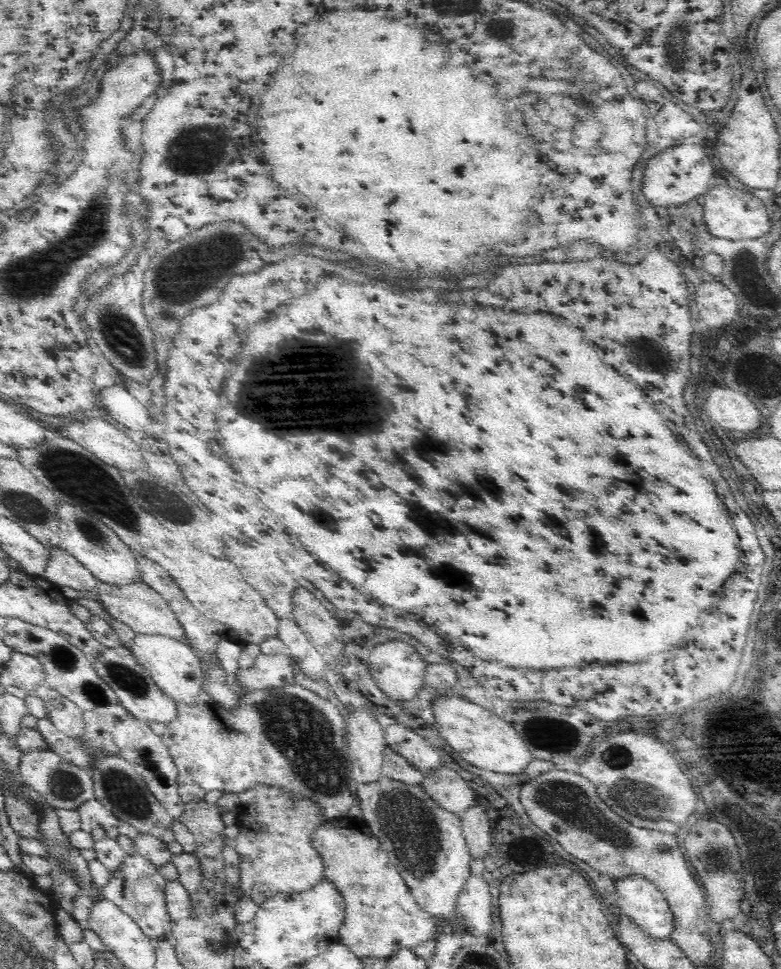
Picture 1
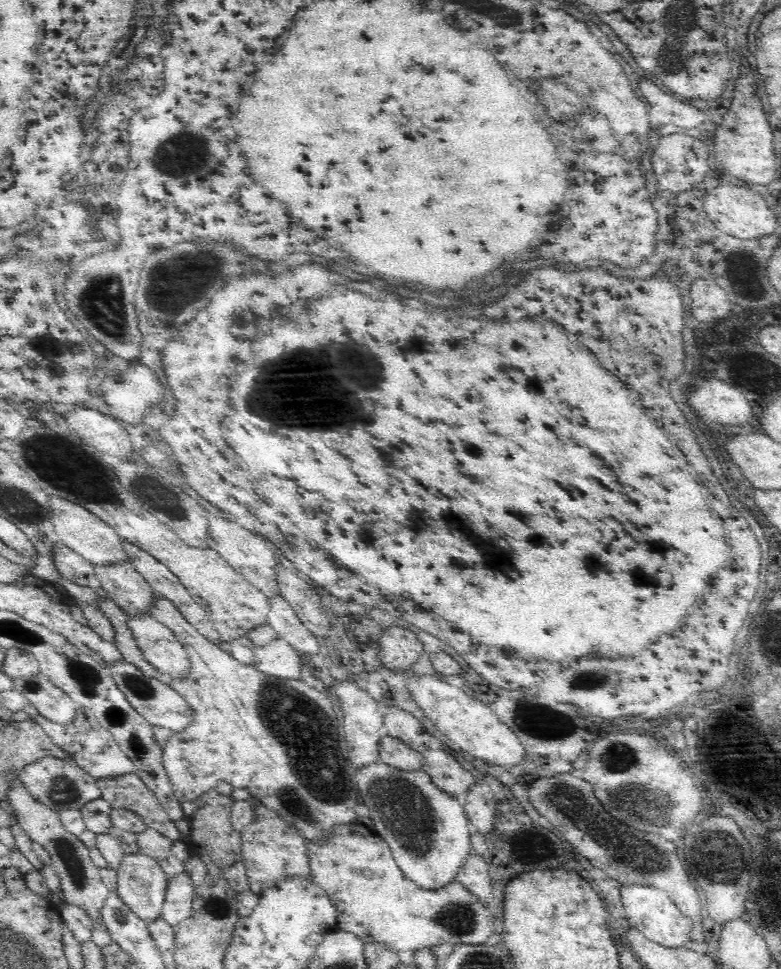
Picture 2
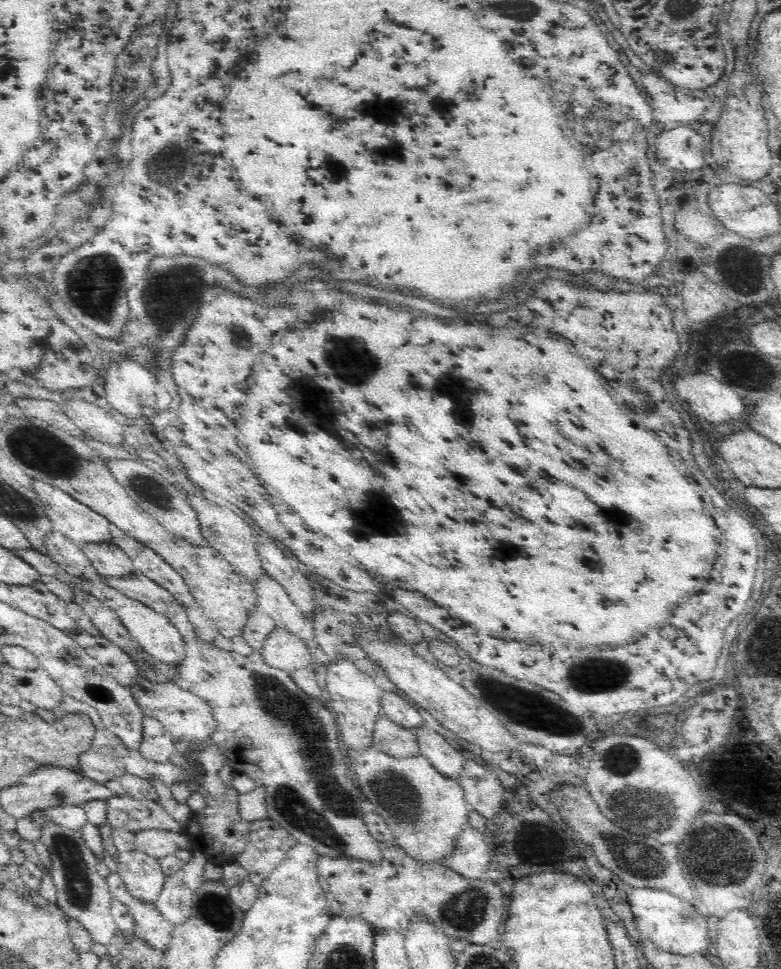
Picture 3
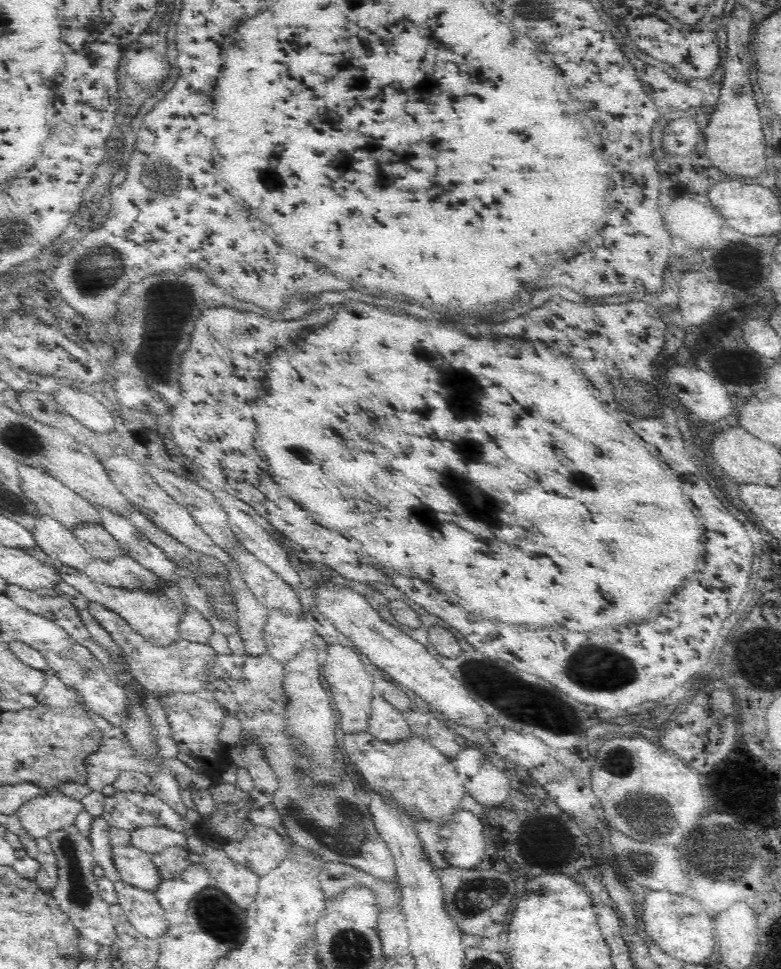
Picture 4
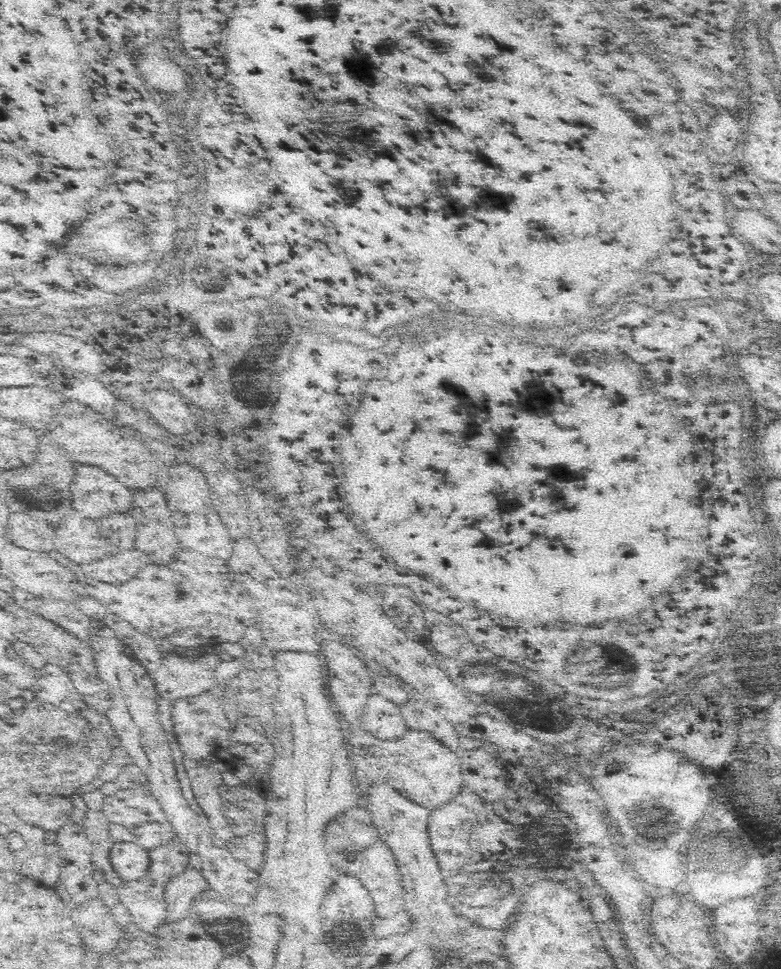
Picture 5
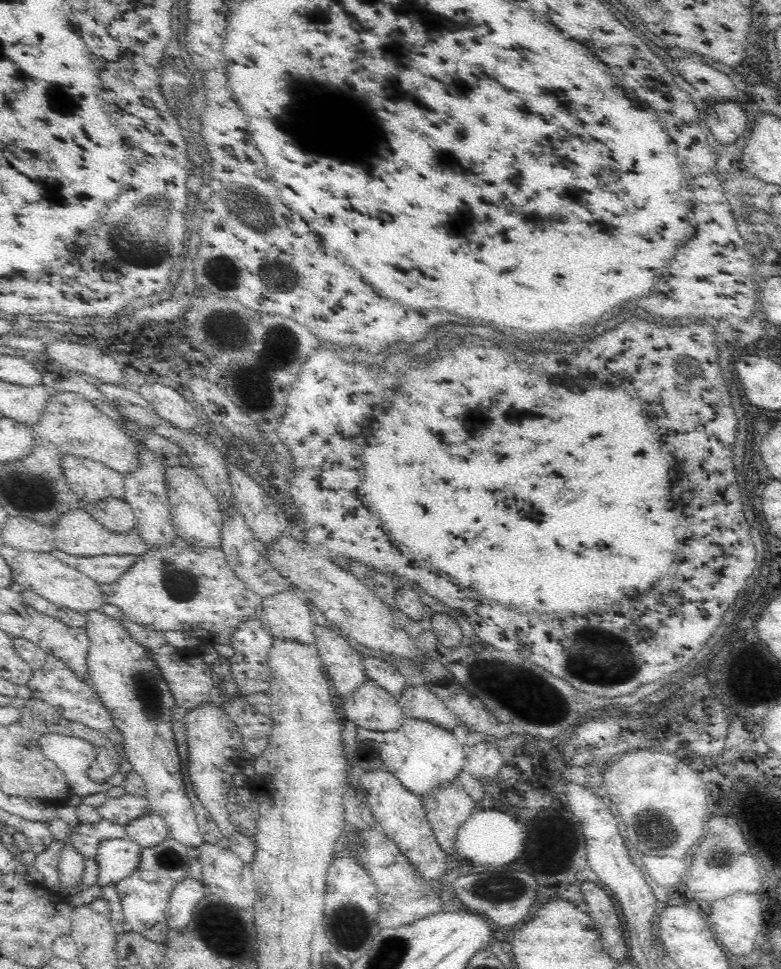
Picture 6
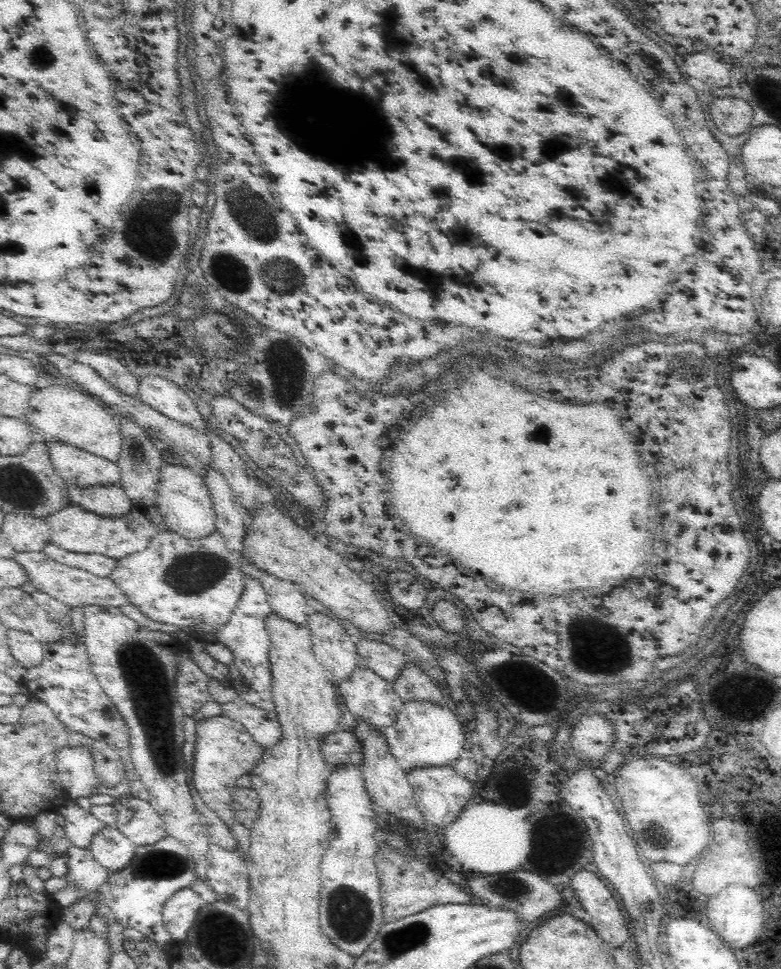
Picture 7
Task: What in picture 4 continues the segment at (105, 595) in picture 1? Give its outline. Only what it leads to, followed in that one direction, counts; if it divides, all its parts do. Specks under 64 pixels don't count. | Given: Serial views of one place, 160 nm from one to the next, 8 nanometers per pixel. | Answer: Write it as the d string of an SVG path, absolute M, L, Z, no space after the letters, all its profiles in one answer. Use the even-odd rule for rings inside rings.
M82 522L74 528L73 533L78 543L91 555L94 560L110 560L122 556L124 550L110 534L106 527L92 522Z

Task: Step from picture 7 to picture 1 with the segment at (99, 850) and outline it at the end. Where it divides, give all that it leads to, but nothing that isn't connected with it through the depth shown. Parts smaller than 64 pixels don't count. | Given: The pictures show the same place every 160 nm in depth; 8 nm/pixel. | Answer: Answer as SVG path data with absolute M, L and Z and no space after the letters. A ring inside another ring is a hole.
M137 852L132 855L127 854L122 864L113 870L110 882L103 886L104 898L117 904L136 924L140 925L150 939L156 942L164 935L170 934L172 926L171 916L167 911L166 893L164 893L167 881L152 861Z

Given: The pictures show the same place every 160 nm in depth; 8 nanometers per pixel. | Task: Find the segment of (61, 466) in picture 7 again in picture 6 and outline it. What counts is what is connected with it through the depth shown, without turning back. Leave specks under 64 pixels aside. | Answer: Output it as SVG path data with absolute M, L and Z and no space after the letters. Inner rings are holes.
M59 455L59 459L67 484L70 484L72 494L79 498L80 505L126 500L123 476L105 464L72 455Z

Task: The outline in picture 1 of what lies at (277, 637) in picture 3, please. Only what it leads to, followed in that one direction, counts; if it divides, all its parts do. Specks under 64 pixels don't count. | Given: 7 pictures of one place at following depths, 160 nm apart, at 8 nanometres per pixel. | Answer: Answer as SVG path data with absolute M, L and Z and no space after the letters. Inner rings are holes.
M288 652L280 654L260 653L254 664L246 670L236 672L238 684L251 689L265 689L295 683L292 656Z

